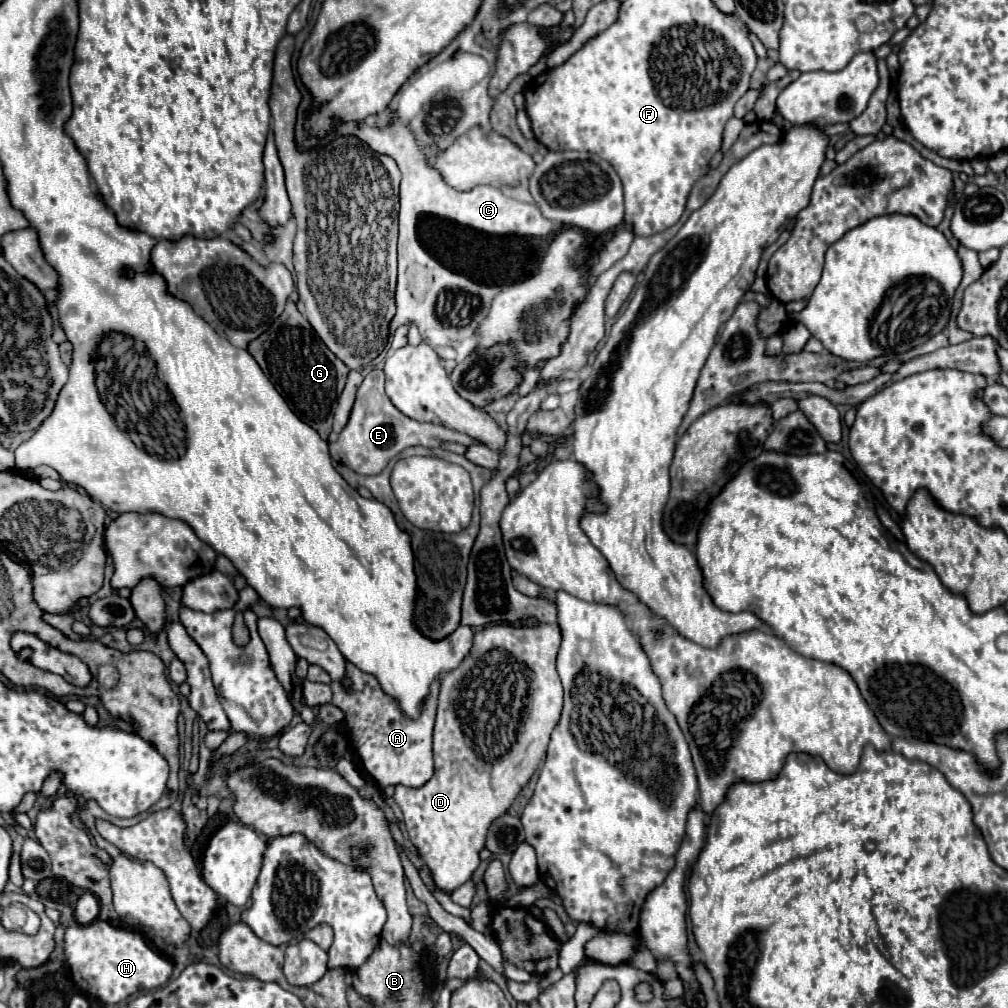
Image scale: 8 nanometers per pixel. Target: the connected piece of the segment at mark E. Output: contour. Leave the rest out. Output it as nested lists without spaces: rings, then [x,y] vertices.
[[[373,369],[361,383],[357,391],[357,399],[349,417],[347,427],[339,433],[339,439],[329,445],[329,455],[331,459],[351,467],[359,475],[379,475],[387,463],[397,457],[403,449],[413,447],[413,445],[423,445],[429,449],[437,449],[443,441],[455,441],[461,445],[479,445],[481,441],[455,431],[447,429],[443,425],[433,425],[433,423],[419,423],[395,409],[395,405],[389,401],[383,389],[385,375],[379,369]]]

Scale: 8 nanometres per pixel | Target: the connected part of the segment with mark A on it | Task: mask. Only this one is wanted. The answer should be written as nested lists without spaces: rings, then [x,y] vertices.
[[[345,661],[345,677],[351,681],[351,685],[345,685],[341,681],[331,683],[333,691],[331,703],[345,713],[347,727],[353,735],[353,743],[357,747],[365,771],[379,783],[379,787],[399,783],[407,787],[425,785],[433,773],[431,735],[439,695],[439,677],[431,683],[429,695],[417,719],[409,719],[407,715],[403,715],[397,699],[389,697],[373,675],[361,673],[361,669],[349,661]]]

